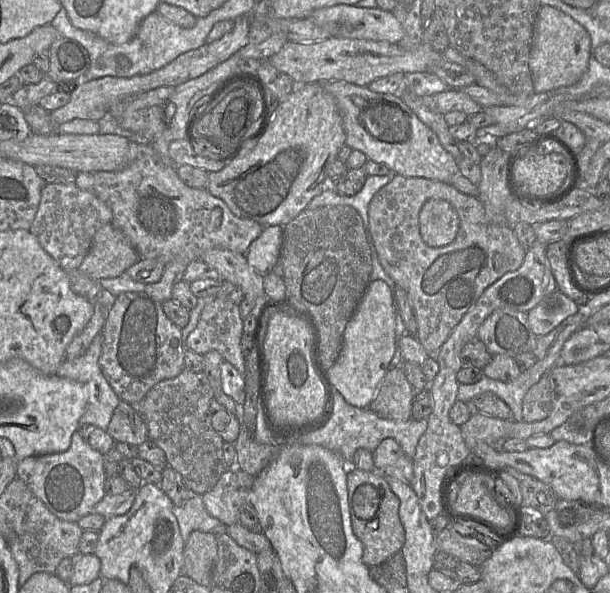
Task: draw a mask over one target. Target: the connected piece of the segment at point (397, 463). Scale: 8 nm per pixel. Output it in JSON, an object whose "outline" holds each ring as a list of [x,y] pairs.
{"outline":[[[385,438],[372,452],[375,470],[410,484],[413,478],[412,458],[409,458],[396,440]]]}

